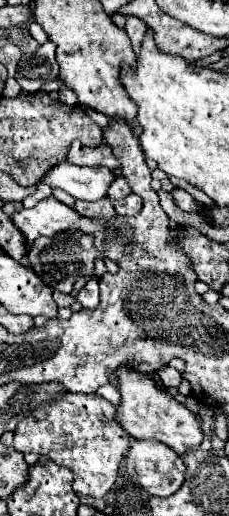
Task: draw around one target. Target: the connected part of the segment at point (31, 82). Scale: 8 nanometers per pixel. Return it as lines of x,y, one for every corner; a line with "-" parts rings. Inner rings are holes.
54,42
42,44
34,56
22,56
16,70
16,82
24,92
38,92
50,80
58,78
58,62
56,62
56,46

